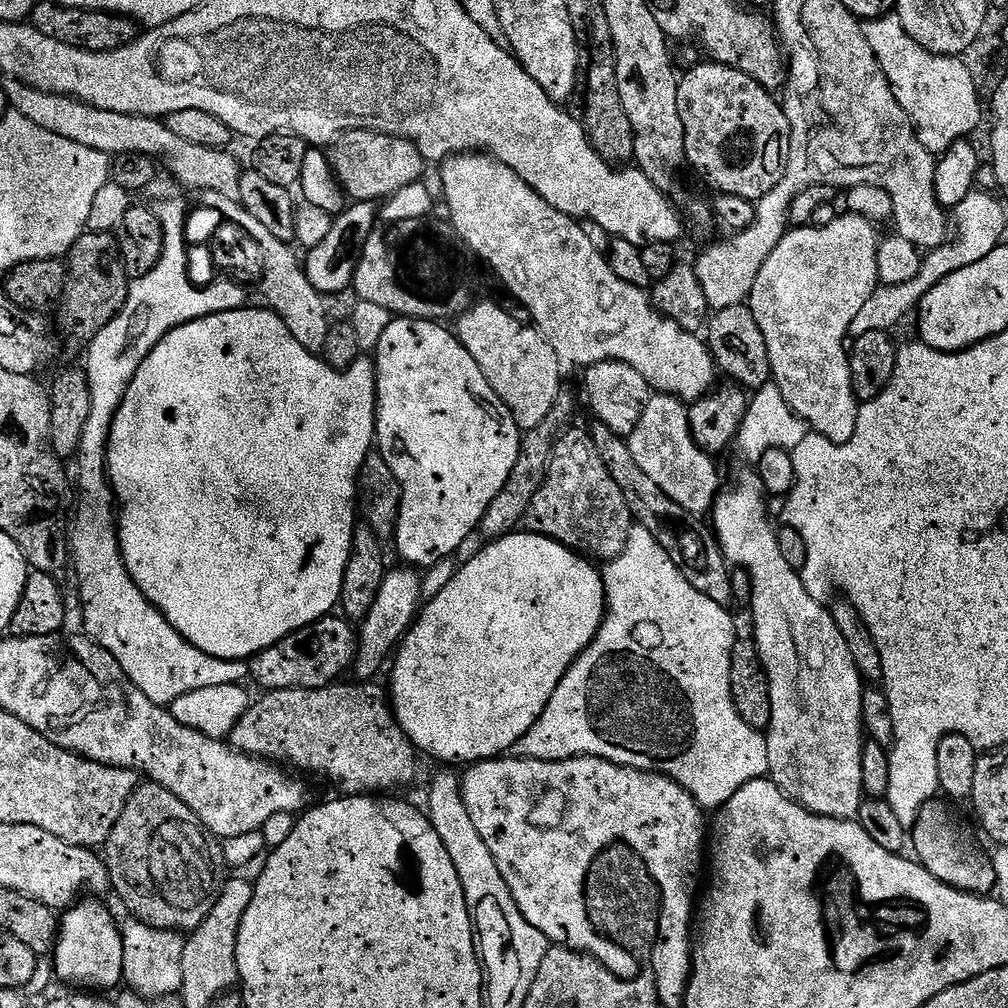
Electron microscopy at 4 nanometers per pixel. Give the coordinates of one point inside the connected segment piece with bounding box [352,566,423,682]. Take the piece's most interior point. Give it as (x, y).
(398, 601)

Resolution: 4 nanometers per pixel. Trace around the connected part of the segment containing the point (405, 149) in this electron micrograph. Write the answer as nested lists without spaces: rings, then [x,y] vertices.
[[[344,132],[327,149],[336,181],[353,201],[383,202],[398,190],[417,183],[426,167],[424,155],[409,140],[381,132]]]

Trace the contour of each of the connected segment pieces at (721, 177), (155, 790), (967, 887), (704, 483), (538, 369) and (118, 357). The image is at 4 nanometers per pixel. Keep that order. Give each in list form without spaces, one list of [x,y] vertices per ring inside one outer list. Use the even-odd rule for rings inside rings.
[[[707,62],[696,64],[678,80],[678,114],[682,114],[682,126],[686,146],[684,155],[689,165],[704,171],[710,187],[717,193],[738,195],[746,200],[759,202],[786,174],[790,154],[790,122],[784,113],[783,103],[776,100],[769,89],[761,86],[750,74],[734,70],[725,64]]]
[[[144,782],[134,790],[134,794],[126,802],[126,808],[122,810],[122,816],[118,818],[118,822],[114,826],[114,830],[110,834],[107,844],[103,845],[102,852],[106,857],[106,863],[108,865],[108,879],[110,881],[111,891],[113,893],[116,891],[116,896],[124,903],[124,908],[128,911],[127,915],[129,917],[138,919],[143,924],[149,924],[151,928],[161,928],[162,930],[170,930],[171,932],[191,934],[195,928],[202,926],[206,914],[210,914],[210,910],[214,910],[214,902],[218,902],[218,894],[222,894],[222,890],[224,889],[226,865],[221,841],[210,835],[204,823],[198,818],[198,814],[194,814],[194,810],[190,810],[190,806],[186,806],[186,802],[182,802],[182,798],[170,794],[170,790],[166,790],[160,784]]]
[[[937,798],[926,802],[919,811],[918,822],[910,832],[912,848],[917,859],[928,872],[934,874],[951,888],[972,895],[989,895],[995,891],[997,874],[989,853],[977,847],[977,840],[969,826],[962,824],[945,799]]]
[[[653,394],[642,418],[638,418],[638,426],[634,426],[626,439],[630,454],[634,454],[634,462],[642,466],[643,472],[657,486],[662,486],[662,490],[666,490],[666,494],[670,494],[678,506],[704,514],[715,505],[716,497],[722,491],[722,483],[720,472],[712,461],[715,459],[696,445],[688,410],[689,405],[677,396]]]
[[[473,303],[455,324],[454,331],[462,346],[470,350],[474,362],[478,362],[478,370],[486,374],[486,382],[494,386],[494,394],[502,398],[516,425],[521,430],[538,426],[538,422],[550,414],[554,398],[558,398],[562,391],[562,361],[558,354],[554,354],[554,346],[550,346],[531,323],[515,320],[506,309],[496,304]]]
[[[164,200],[161,202],[160,205],[155,205],[154,211],[156,213],[156,217],[160,219],[160,228],[164,232],[164,249],[162,250],[162,254],[160,255],[160,261],[158,262],[158,266],[154,266],[154,270],[150,270],[150,274],[146,274],[142,278],[138,278],[137,280],[131,281],[128,285],[128,297],[126,298],[126,302],[122,306],[122,310],[118,315],[110,321],[109,324],[106,325],[106,327],[96,335],[92,339],[91,344],[87,345],[86,352],[88,352],[88,364],[86,363],[86,371],[88,374],[88,381],[90,382],[90,418],[86,418],[86,426],[82,426],[82,442],[80,443],[80,450],[76,453],[74,457],[74,463],[76,463],[76,476],[74,472],[74,480],[76,483],[76,480],[78,483],[80,483],[80,505],[76,508],[76,517],[71,517],[70,520],[70,560],[71,563],[74,565],[74,572],[76,568],[76,576],[78,579],[80,579],[80,604],[82,607],[84,607],[84,628],[83,631],[86,633],[88,639],[94,641],[95,644],[98,646],[102,646],[102,650],[106,650],[109,652],[112,657],[114,658],[114,662],[118,662],[118,666],[122,666],[122,670],[126,674],[126,678],[130,678],[130,682],[134,682],[134,686],[138,686],[138,690],[142,690],[142,694],[146,694],[146,698],[150,698],[150,702],[154,702],[155,704],[159,704],[161,706],[170,706],[170,711],[172,713],[172,717],[175,718],[178,722],[182,722],[182,726],[190,726],[190,730],[198,730],[198,734],[206,734],[210,738],[214,738],[215,740],[222,740],[227,741],[229,737],[231,737],[232,731],[234,730],[234,726],[238,726],[238,722],[242,718],[242,714],[248,709],[249,703],[250,703],[250,697],[248,697],[248,692],[246,689],[243,688],[242,685],[236,684],[239,682],[239,680],[245,680],[247,681],[250,676],[250,668],[245,661],[242,660],[223,660],[222,658],[214,658],[210,654],[206,654],[202,650],[198,650],[198,646],[194,646],[190,642],[186,642],[186,638],[182,638],[182,634],[178,634],[178,630],[174,630],[174,626],[170,626],[170,622],[166,622],[166,618],[161,614],[153,604],[151,604],[150,601],[146,598],[146,594],[142,594],[142,590],[138,590],[138,586],[136,583],[130,578],[130,574],[126,570],[126,566],[124,565],[124,559],[122,558],[122,554],[120,553],[120,533],[118,531],[118,505],[116,502],[115,496],[112,494],[112,485],[108,483],[108,435],[110,434],[110,426],[112,425],[112,422],[114,418],[116,417],[116,414],[118,412],[118,406],[122,404],[124,401],[124,395],[126,394],[126,390],[130,386],[130,382],[134,378],[134,374],[138,374],[138,366],[142,366],[142,362],[146,362],[146,354],[150,354],[150,350],[154,350],[154,346],[158,346],[158,342],[162,342],[162,338],[165,336],[167,332],[170,330],[174,330],[178,326],[182,326],[183,324],[189,324],[190,322],[194,322],[198,318],[206,318],[210,314],[222,314],[224,311],[226,311],[225,305],[220,304],[220,296],[213,294],[213,295],[205,295],[199,288],[196,288],[192,285],[191,279],[190,279],[190,267],[188,268],[188,252],[186,249],[184,249],[184,223],[188,220],[188,208],[186,205],[183,204],[180,200]]]

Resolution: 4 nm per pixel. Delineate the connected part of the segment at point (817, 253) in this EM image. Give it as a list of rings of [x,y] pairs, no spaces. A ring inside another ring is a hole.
[[[851,214],[837,215],[836,220],[830,222],[830,226],[825,228],[813,228],[811,226],[793,227],[784,235],[782,242],[778,242],[774,254],[770,254],[770,258],[766,258],[766,262],[754,282],[750,297],[752,313],[758,322],[758,326],[762,326],[762,338],[766,338],[766,350],[770,350],[770,366],[772,367],[774,383],[782,390],[786,402],[790,402],[792,409],[806,421],[809,429],[816,432],[819,436],[830,438],[830,442],[835,444],[845,444],[850,442],[850,438],[854,438],[854,430],[856,429],[858,414],[860,413],[856,392],[852,388],[852,375],[850,374],[850,362],[848,361],[849,349],[846,347],[846,341],[849,339],[852,331],[854,317],[858,315],[858,310],[862,310],[863,304],[870,299],[870,294],[874,294],[874,290],[880,283],[902,285],[904,282],[910,282],[911,278],[917,277],[923,264],[921,251],[915,248],[912,242],[908,242],[898,234],[892,234],[892,237],[886,239],[880,245],[880,236],[876,233],[875,227],[877,228],[877,225],[869,217]]]

